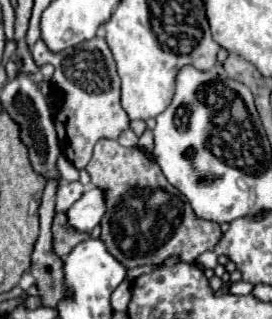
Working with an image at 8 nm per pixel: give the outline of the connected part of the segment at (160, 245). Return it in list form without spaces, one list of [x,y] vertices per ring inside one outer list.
[[[102,139],[96,143],[86,171],[92,183],[106,191],[108,211],[100,221],[100,239],[126,269],[162,263],[170,255],[194,263],[200,253],[214,249],[220,241],[220,225],[198,219],[186,197],[166,181],[156,161],[142,149],[122,147],[118,141]]]

